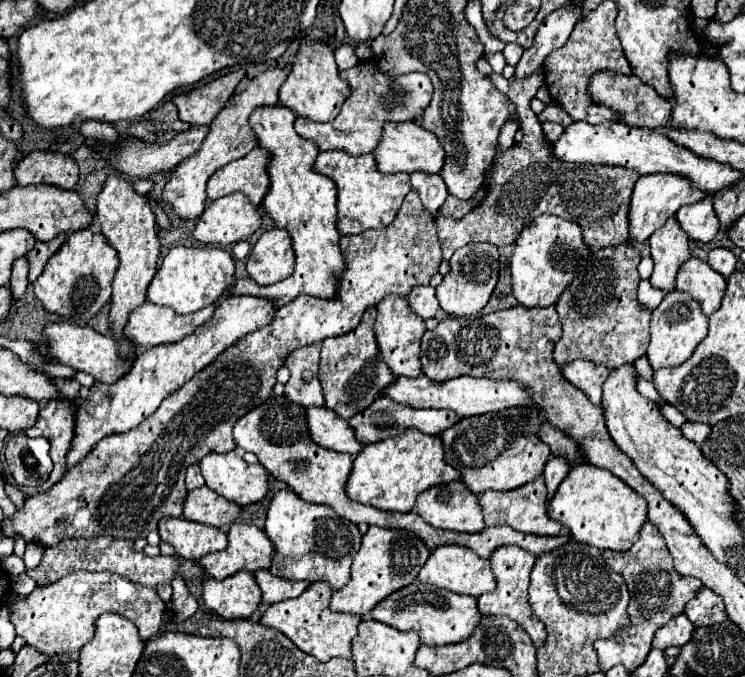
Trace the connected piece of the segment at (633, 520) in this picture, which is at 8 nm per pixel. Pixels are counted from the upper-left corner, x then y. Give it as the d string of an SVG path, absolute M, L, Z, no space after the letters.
M586 462L574 466L566 480L562 480L548 504L548 516L564 524L578 542L600 550L628 550L636 542L640 526L646 522L646 502L610 470Z

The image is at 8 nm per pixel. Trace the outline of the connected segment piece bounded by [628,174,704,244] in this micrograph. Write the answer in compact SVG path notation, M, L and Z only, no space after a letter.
M652 174L652 176L640 176L634 184L632 200L630 200L630 214L628 214L628 242L630 244L642 244L648 240L648 236L662 228L664 222L676 214L682 206L694 204L696 200L704 198L704 192L692 188L688 180L682 176L668 176L668 174Z

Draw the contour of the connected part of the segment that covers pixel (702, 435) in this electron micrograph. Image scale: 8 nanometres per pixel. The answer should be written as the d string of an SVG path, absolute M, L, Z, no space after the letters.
M686 422L680 430L682 430L682 434L684 434L688 440L692 440L692 442L696 442L696 444L702 444L702 442L706 440L706 436L712 432L710 426L700 424L700 422Z

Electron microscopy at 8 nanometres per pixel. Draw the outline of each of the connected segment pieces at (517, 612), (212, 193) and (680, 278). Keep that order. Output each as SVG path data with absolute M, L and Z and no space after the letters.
M502 546L498 548L492 556L492 570L496 576L496 590L490 594L484 594L478 598L478 610L482 612L482 616L508 616L514 622L518 622L520 628L524 628L524 632L532 638L532 644L536 648L540 648L546 642L546 626L532 614L530 604L528 604L528 584L530 584L530 572L532 566L536 562L536 558L530 552L524 552L522 548L516 546Z
M254 148L248 156L220 168L208 180L208 198L216 200L234 192L244 192L252 204L260 204L264 192L268 190L268 172L266 172L268 154L262 148Z
M690 258L684 262L676 276L676 292L686 292L692 300L696 300L706 316L720 308L720 300L726 290L726 278L714 272L706 262L698 258Z

